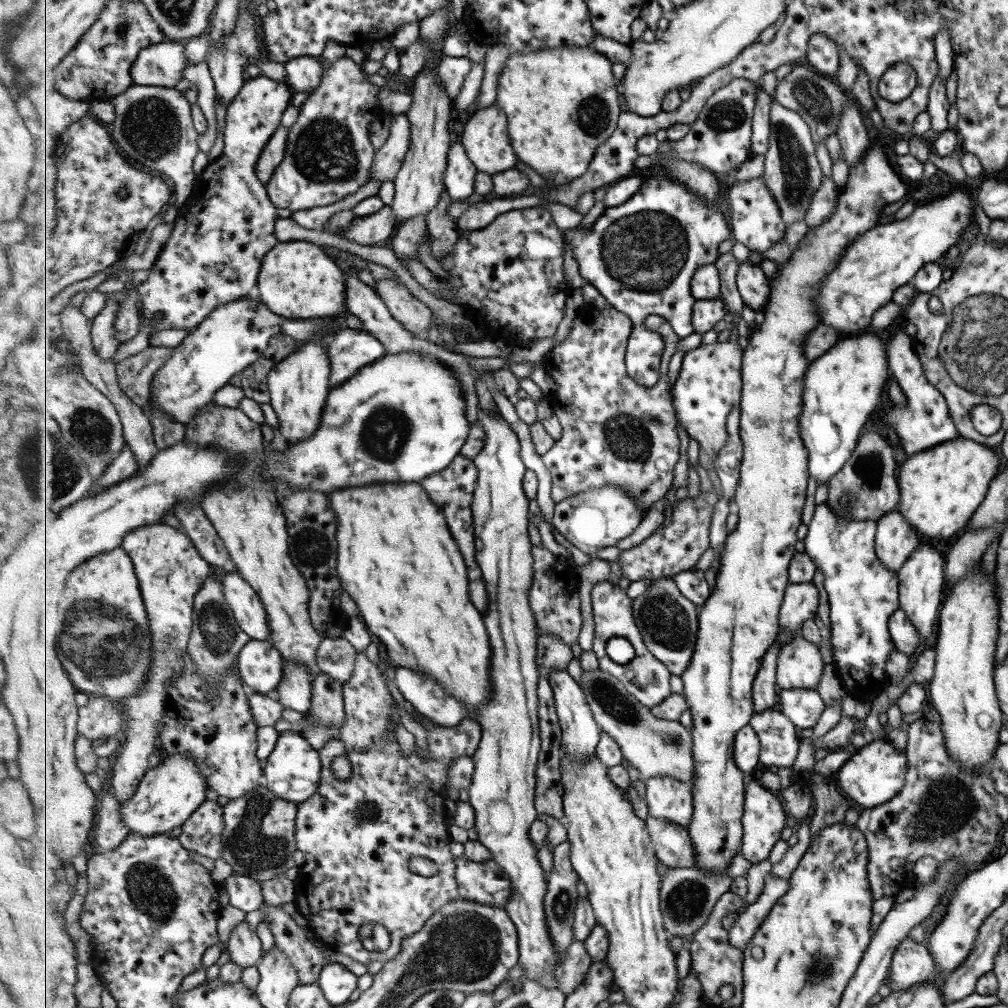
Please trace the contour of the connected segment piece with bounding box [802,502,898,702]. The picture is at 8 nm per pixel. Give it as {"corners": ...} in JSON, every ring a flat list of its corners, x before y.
{"corners":[[824,502,815,505,806,535,802,539,803,552,823,573,822,585,829,609,829,629,826,632,830,635,833,665,839,673,839,682,845,687,846,695,866,702,872,702,889,685,884,668,888,656,896,650,887,628,887,619,898,609,898,578,876,557,875,529,876,521,873,520,847,522,842,518,835,518,834,511]]}

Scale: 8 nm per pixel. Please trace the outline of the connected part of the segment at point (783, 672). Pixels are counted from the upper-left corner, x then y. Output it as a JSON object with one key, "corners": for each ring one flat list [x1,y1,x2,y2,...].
{"corners":[[796,635,781,648,776,680,780,691,817,690,817,681,824,665,817,646]]}

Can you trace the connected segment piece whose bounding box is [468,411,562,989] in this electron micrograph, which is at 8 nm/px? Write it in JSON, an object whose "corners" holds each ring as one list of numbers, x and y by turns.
{"corners":[[498,411,495,413,495,416,489,415,488,413,483,412,483,419,481,424,485,427,486,430,486,443,483,447,483,450,474,458,476,465,479,469,479,476,478,476,478,486,475,488,474,493,474,501,472,502,472,510,474,511,474,523,475,523,475,536,476,536,476,550,477,550,477,559,479,566,481,567,483,576,486,581,487,590,490,594,490,605,488,609,484,612,484,618,486,621,486,627,488,633,490,634,490,641,491,646,493,649,493,658,492,658,492,684,493,684,493,698,491,698,491,702,487,702,487,704,483,704,483,708,479,709,479,714,477,714,477,721,479,721,480,726,482,727,482,741,480,742,479,749,475,752,473,756,475,762,475,772,474,772,474,782,470,786,468,790,469,794,469,802,471,806,475,809,476,812,476,832,478,834,478,840,485,845,492,853,492,858,495,859,509,874,511,880,514,882,514,894,511,895,509,904,506,906,507,912,510,914,511,920,515,922,517,925,517,930,519,933,519,948,520,948,520,961,521,968,525,968,525,972,527,972,527,978,531,979,532,981,537,981,541,983,544,987,547,988,557,988,557,970,559,970,562,961,558,958,558,952,556,951,556,946,554,945,553,939,550,935,550,927,547,924,546,919,546,894,548,891,548,879,546,878,546,874,544,868,541,866,539,857,538,857,538,850,539,845,536,844,531,840,530,830,534,823,538,820,538,810,536,809,536,789,537,789,537,770,538,770,538,763,539,763,539,754,541,754,542,750,542,736,541,730,539,730,539,684,540,684,540,676,542,676,542,672,540,671,539,666,539,654,538,654,538,620,536,619,536,614,532,609,530,603,530,590,531,587,534,585,534,546,533,542,531,542,531,538,529,538,529,497,527,496,526,490,524,489,524,478,526,477,527,466,523,464,523,460,521,460,521,444,519,444,519,436,511,430,511,426,505,422,505,420,499,415]]}

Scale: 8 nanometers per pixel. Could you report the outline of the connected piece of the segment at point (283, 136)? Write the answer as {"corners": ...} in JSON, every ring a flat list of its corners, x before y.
{"corners":[[281,125,272,139,267,143,266,149,263,150,262,156,256,164,258,177,267,184,270,178,273,178,273,172,283,162,286,155,286,146,290,128]]}

